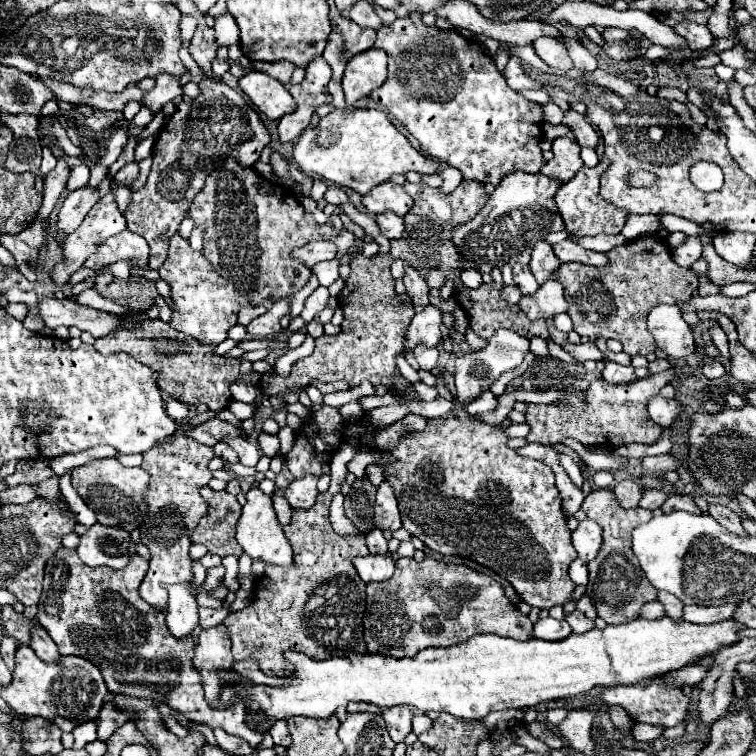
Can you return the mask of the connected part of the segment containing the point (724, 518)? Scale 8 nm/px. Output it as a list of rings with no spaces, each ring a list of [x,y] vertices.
[[[710,504],[710,516],[714,516],[722,526],[726,526],[726,530],[730,530],[732,534],[738,536],[746,536],[746,530],[742,528],[742,518],[732,512],[728,506],[722,504]]]

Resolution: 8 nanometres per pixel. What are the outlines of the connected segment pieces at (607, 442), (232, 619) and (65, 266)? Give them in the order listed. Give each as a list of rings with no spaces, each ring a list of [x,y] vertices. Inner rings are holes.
[[[682,366],[668,368],[664,372],[638,378],[630,384],[608,384],[606,380],[594,380],[584,398],[568,396],[556,404],[526,404],[526,422],[530,424],[530,442],[562,444],[566,438],[574,438],[584,446],[600,446],[602,450],[614,450],[632,442],[654,444],[660,438],[662,428],[648,418],[646,404],[652,394],[658,394],[672,378],[684,372]]]
[[[342,444],[342,446],[338,448],[338,452],[334,454],[334,458],[332,458],[332,462],[330,462],[330,476],[332,476],[332,480],[330,480],[328,492],[318,494],[316,504],[314,504],[312,508],[294,512],[294,514],[292,514],[292,522],[290,522],[288,526],[284,526],[284,536],[290,540],[292,550],[294,550],[294,566],[288,568],[288,570],[286,570],[286,568],[266,568],[264,576],[260,576],[260,578],[256,580],[254,602],[252,602],[250,606],[246,606],[244,610],[240,610],[240,612],[228,614],[226,620],[224,620],[226,632],[228,632],[230,640],[232,640],[232,654],[234,654],[234,658],[236,658],[236,660],[244,660],[244,658],[252,658],[252,656],[254,656],[254,658],[260,662],[260,670],[262,670],[264,674],[274,676],[274,678],[284,678],[284,676],[286,676],[286,672],[284,672],[284,670],[286,670],[286,652],[300,652],[300,654],[306,654],[306,656],[310,656],[310,658],[314,658],[314,660],[326,660],[326,656],[366,654],[366,642],[364,642],[364,636],[362,636],[362,616],[364,616],[364,610],[366,610],[366,606],[364,606],[364,604],[366,604],[366,584],[362,584],[362,580],[360,580],[360,576],[358,576],[358,572],[356,572],[356,568],[354,568],[354,564],[352,564],[352,560],[354,560],[356,556],[368,556],[366,540],[364,540],[362,534],[358,534],[358,536],[340,536],[340,534],[336,534],[334,528],[332,528],[332,524],[330,524],[330,520],[328,520],[328,506],[330,506],[330,502],[332,502],[332,496],[340,490],[340,482],[346,478],[346,472],[348,472],[348,470],[346,470],[346,464],[348,464],[348,460],[354,458],[356,452],[358,452],[358,448],[352,448],[350,444]],[[258,646],[260,646],[260,652],[254,654],[254,650],[256,650]]]
[[[110,192],[94,204],[80,228],[68,236],[62,248],[62,262],[52,268],[52,278],[56,282],[66,282],[98,244],[102,244],[108,236],[120,234],[122,230],[126,230],[126,220],[122,218],[114,194]]]

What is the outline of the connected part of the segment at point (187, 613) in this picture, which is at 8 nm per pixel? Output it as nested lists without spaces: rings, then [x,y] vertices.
[[[190,584],[170,586],[166,624],[176,640],[184,640],[198,626],[198,604]]]

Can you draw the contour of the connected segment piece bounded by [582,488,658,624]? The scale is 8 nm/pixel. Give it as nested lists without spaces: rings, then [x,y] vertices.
[[[596,488],[592,490],[584,504],[582,510],[586,512],[586,516],[594,522],[598,522],[604,530],[604,540],[602,540],[602,548],[596,556],[594,562],[588,562],[588,570],[590,570],[590,580],[586,586],[586,594],[592,598],[592,604],[598,612],[598,616],[606,622],[606,624],[624,624],[628,620],[640,618],[640,610],[644,604],[654,602],[658,590],[646,580],[634,552],[632,552],[632,530],[644,522],[648,522],[652,518],[650,510],[644,508],[622,508],[614,496],[612,490],[608,488]]]

